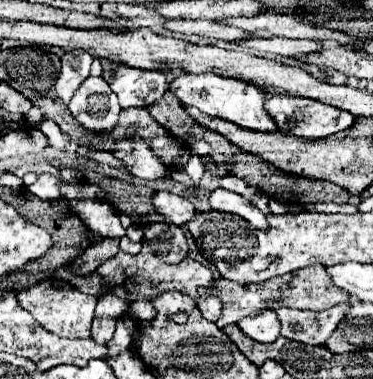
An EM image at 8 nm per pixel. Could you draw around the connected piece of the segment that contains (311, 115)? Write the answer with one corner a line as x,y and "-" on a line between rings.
268,97
266,99
266,111
276,119
276,125
280,127
282,133
296,135
296,137
306,137
306,139
322,139
330,137
334,133
340,133
348,129
356,117
348,111
342,111
338,107
328,107
326,103
314,101
314,99
304,99
304,97

